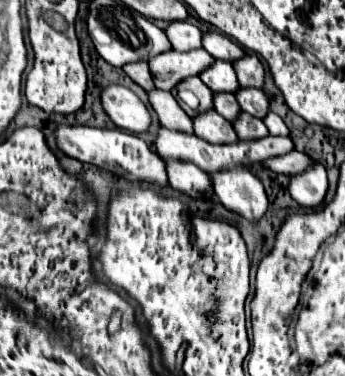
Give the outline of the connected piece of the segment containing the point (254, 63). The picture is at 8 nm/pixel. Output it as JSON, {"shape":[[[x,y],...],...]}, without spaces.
{"shape":[[[246,54],[242,60],[234,62],[234,70],[238,74],[240,86],[256,86],[258,90],[264,88],[264,66],[252,54]]]}

